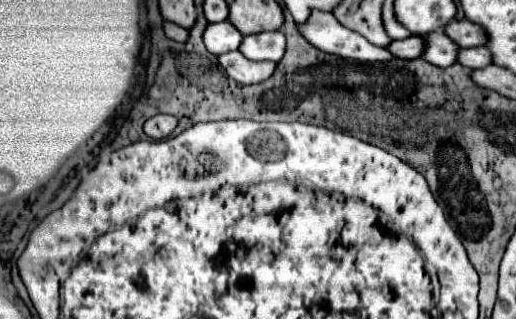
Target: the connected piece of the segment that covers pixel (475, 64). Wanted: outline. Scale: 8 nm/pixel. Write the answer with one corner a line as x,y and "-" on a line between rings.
470,47
458,51
458,63
470,69
480,69
490,65
490,51
484,47

